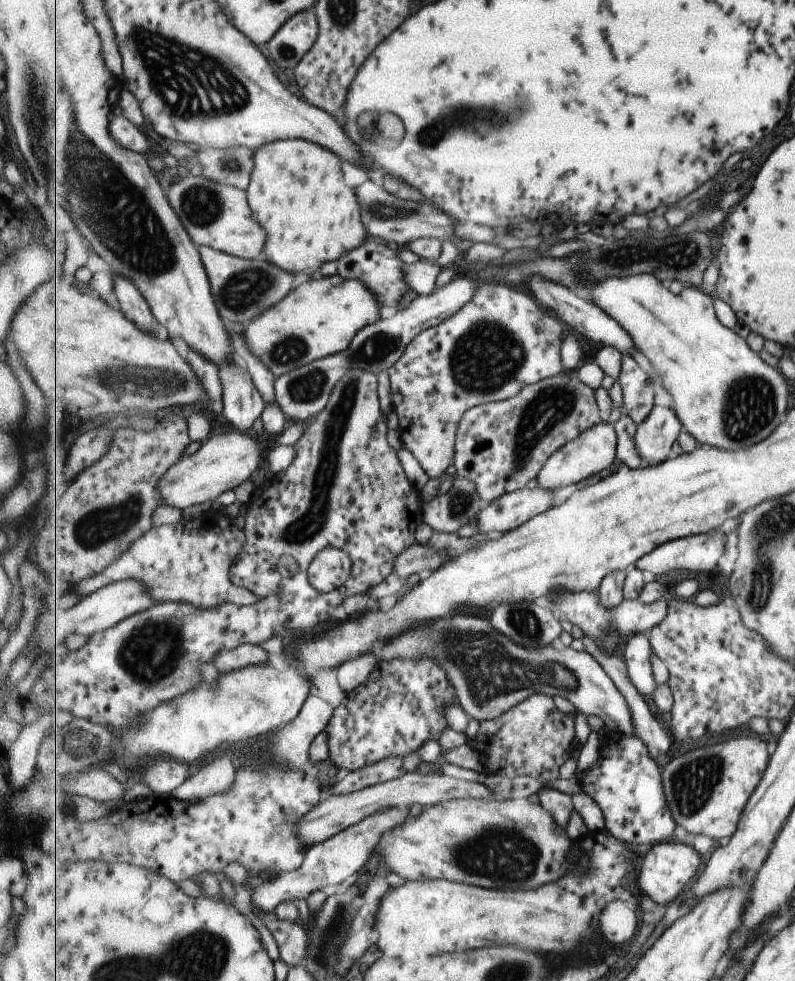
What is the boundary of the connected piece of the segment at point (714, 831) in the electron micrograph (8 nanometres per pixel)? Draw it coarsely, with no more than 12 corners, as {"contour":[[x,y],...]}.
{"contour":[[761,736],[673,758],[674,821],[731,838],[771,759]]}

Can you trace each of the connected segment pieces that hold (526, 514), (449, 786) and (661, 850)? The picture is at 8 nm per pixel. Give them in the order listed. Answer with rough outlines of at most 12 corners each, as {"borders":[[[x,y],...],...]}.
{"borders":[[[538,485],[483,507],[473,530],[516,530],[550,510],[554,490]],[[404,773],[327,795],[300,823],[307,847],[388,808],[487,799],[481,783]],[[657,843],[638,888],[665,905],[701,870],[689,844]]]}

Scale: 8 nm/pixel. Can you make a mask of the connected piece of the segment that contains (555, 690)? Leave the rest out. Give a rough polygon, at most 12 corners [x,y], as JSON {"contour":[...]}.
{"contour":[[487,618],[405,632],[379,663],[432,653],[479,723],[529,696],[637,734],[597,658],[529,648]]}

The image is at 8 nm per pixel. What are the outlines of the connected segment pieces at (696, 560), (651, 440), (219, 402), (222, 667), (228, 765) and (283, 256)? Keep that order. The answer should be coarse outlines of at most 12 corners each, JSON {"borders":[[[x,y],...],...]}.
{"borders":[[[723,532],[661,544],[635,567],[655,579],[706,573],[725,554]],[[655,406],[637,426],[647,466],[666,462],[684,430],[671,408]],[[189,348],[188,363],[198,375],[212,412],[224,410],[220,366]],[[246,643],[221,650],[219,672],[269,664],[261,646]],[[219,755],[173,792],[197,802],[227,790],[236,768]],[[259,147],[247,191],[262,258],[296,274],[369,238],[341,158]]]}

